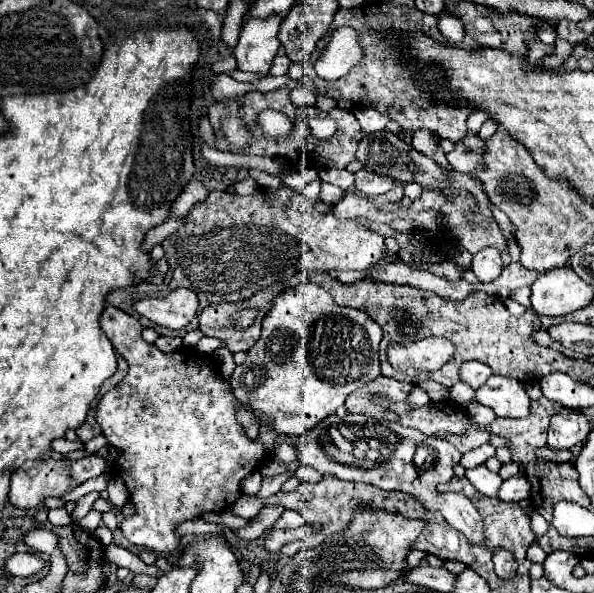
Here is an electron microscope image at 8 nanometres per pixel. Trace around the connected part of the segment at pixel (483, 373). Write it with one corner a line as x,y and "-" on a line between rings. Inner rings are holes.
479,361
463,363
463,367
459,369
459,379
465,385
469,385
471,389
479,389
489,377
491,377
491,369
485,363
479,363

